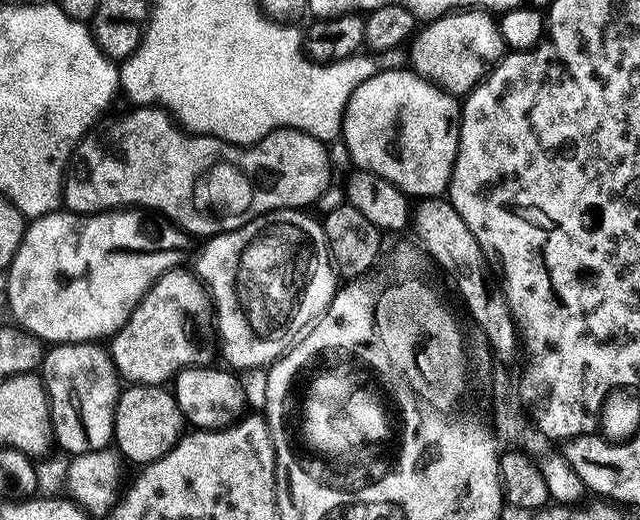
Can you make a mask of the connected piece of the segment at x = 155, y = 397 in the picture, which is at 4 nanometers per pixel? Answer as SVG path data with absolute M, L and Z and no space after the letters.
M129 384L125 391L117 394L117 405L113 412L113 442L126 459L140 464L159 460L183 437L187 423L172 389L160 386Z

